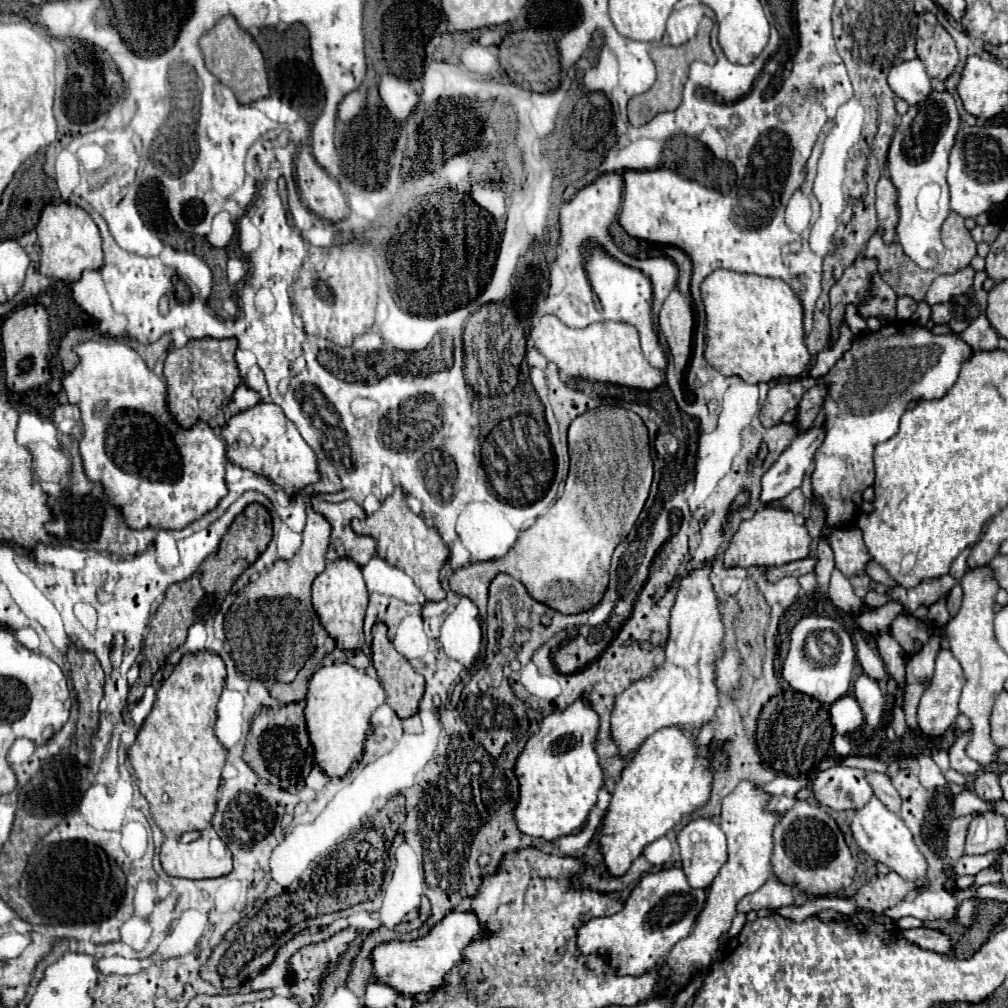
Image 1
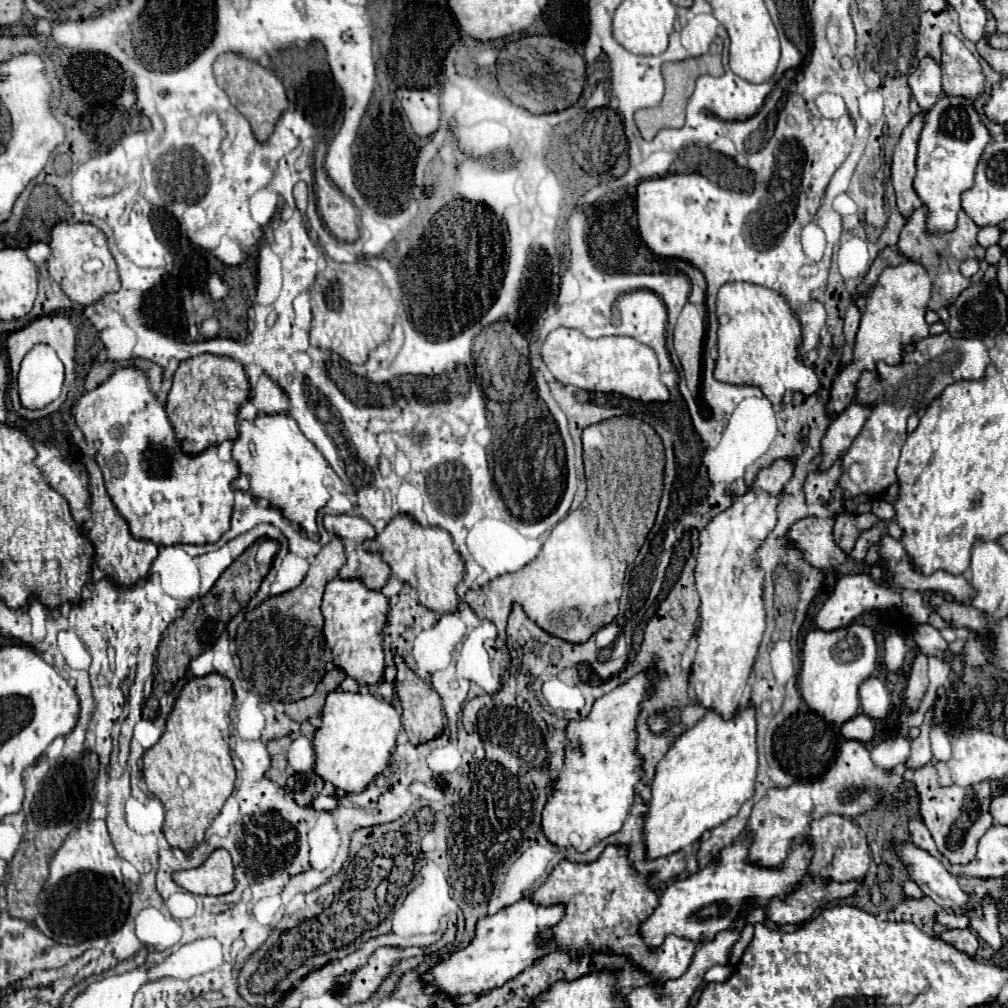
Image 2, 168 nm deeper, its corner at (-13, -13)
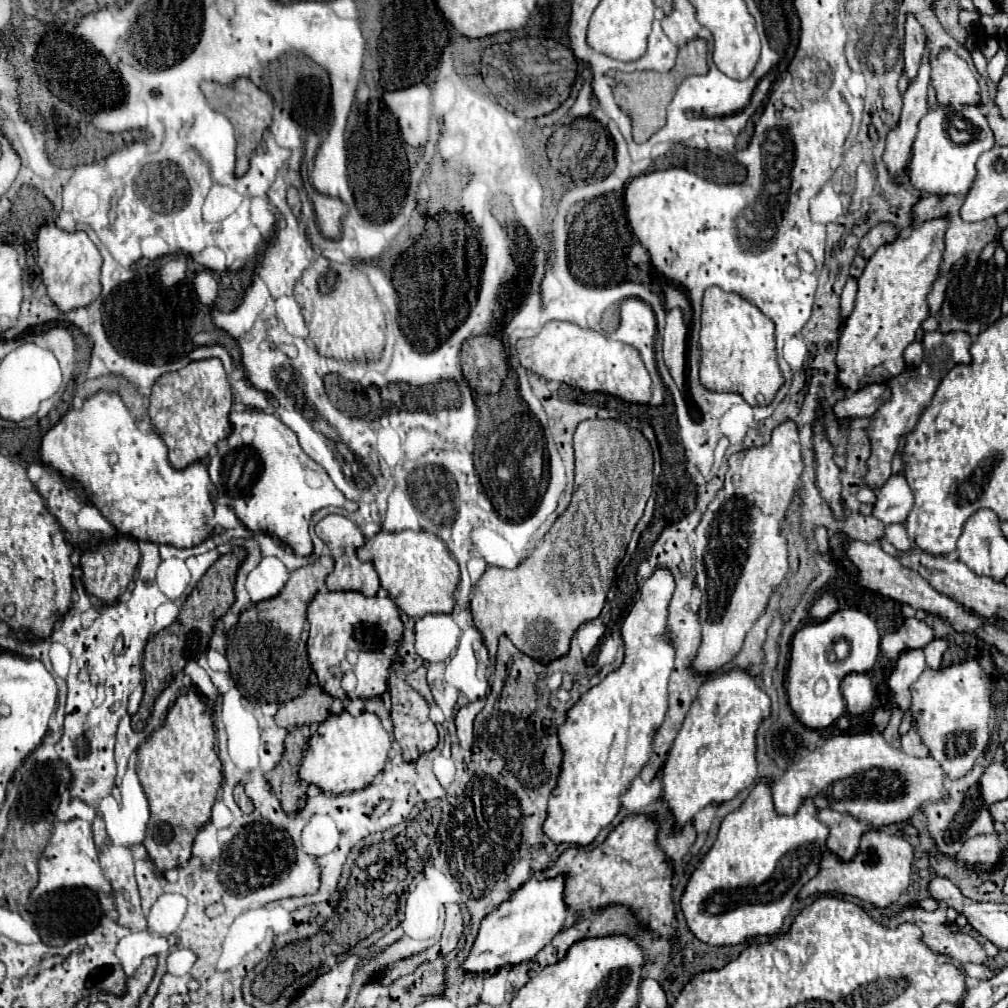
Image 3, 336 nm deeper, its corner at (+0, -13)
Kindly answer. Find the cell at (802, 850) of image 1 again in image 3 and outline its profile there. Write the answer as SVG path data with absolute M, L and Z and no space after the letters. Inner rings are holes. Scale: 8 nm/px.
M821 809L819 819L831 829L827 839L827 849L831 849L839 859L849 861L855 857L859 839L863 833L863 823L849 813L839 813L835 809Z

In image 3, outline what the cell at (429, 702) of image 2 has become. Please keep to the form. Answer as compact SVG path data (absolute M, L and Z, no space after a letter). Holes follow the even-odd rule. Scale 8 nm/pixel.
M395 673L389 677L389 693L391 693L391 701L393 701L391 719L393 719L393 725L395 725L395 739L403 749L403 759L407 763L415 763L419 759L419 755L431 751L439 741L437 727L429 719L429 705L411 685L407 685Z

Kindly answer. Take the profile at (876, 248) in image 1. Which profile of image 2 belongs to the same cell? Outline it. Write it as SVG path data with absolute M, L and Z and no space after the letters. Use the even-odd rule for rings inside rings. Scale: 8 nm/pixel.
M922 207L922 209L916 209L908 217L908 221L900 233L900 239L898 239L898 249L900 249L900 253L904 253L904 257L908 261L916 261L916 263L924 265L924 269L932 275L932 299L928 303L928 309L938 311L942 307L948 307L968 285L972 285L972 279L966 279L960 273L960 263L964 259L968 259L968 257L980 259L980 271L976 273L974 281L982 279L982 275L988 269L988 263L984 261L984 249L976 241L976 233L980 229L964 211L958 213L958 227L944 235L928 235L926 233L926 213L928 213L928 209Z

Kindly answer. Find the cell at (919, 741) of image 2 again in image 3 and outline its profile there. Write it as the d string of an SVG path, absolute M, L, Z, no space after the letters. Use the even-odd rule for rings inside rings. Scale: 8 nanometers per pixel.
M933 637L931 643L925 645L925 657L927 657L927 667L933 667L937 669L941 665L941 659L943 659L943 653L947 651L949 647L949 641L945 637Z

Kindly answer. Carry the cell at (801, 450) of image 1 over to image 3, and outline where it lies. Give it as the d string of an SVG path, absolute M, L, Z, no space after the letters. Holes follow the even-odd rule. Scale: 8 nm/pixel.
M871 383L853 395L845 397L835 405L835 415L839 419L855 419L855 417L871 417L879 405L891 399L891 389L885 383Z

